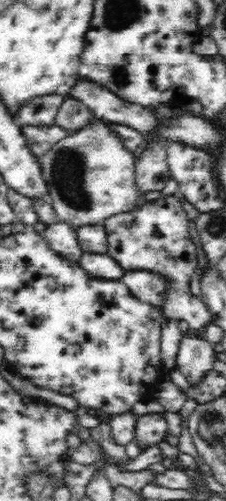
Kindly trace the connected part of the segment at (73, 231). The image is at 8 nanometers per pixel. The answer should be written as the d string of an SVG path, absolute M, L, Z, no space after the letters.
M54 221L46 225L43 234L50 246L67 258L79 260L84 252L78 240L77 228L69 223Z

